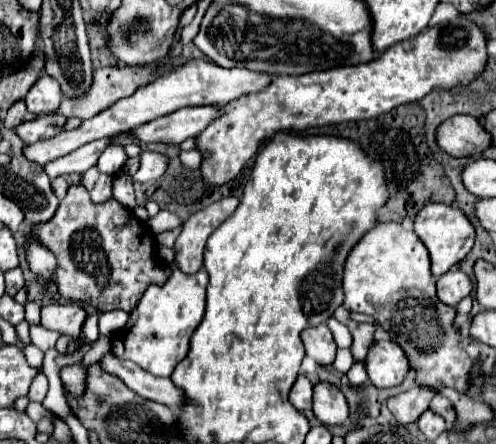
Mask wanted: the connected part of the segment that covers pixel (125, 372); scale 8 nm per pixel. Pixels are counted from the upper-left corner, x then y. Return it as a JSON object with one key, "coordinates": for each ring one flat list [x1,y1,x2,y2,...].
{"coordinates":[[113,352,103,354,103,358,97,364,107,374,123,380,125,386,129,386,135,394,139,394,147,400,165,404,177,412,177,402,181,402,181,390,177,390,177,386,173,386,171,378,159,378,153,374,147,374,133,362,117,358]]}

